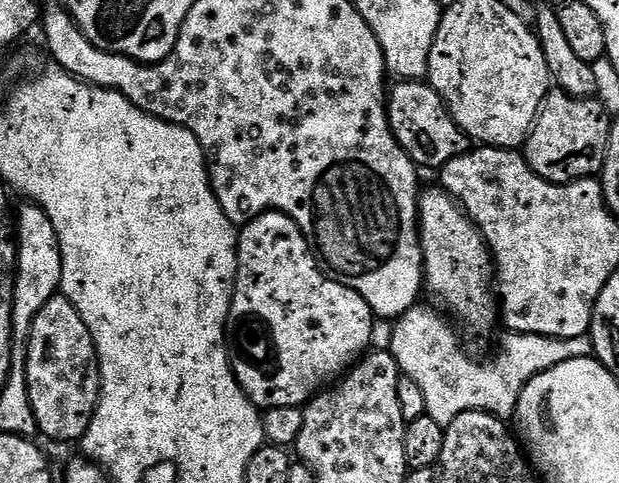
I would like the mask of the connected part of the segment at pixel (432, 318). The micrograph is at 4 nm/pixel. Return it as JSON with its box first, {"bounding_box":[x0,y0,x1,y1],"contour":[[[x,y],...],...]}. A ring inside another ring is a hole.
{"bounding_box":[389,304,593,428],"contour":[[[416,304],[392,325],[395,327],[391,330],[389,353],[397,360],[400,375],[413,380],[417,388],[421,388],[425,395],[426,414],[444,428],[453,424],[457,416],[470,410],[480,410],[504,420],[510,419],[521,400],[525,384],[529,384],[533,376],[549,368],[557,368],[557,364],[565,364],[565,360],[590,358],[593,354],[587,334],[576,338],[550,338],[540,334],[507,332],[503,338],[503,355],[486,366],[467,355],[459,339],[460,331],[455,331],[450,326],[452,323],[434,305],[423,305]]]}

